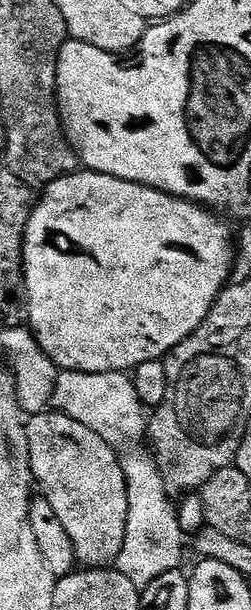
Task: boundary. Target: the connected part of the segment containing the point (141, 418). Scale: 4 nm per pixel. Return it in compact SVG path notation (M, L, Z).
M62 370L57 379L57 387L53 387L51 409L56 413L64 413L69 419L77 419L77 423L89 427L93 435L101 435L101 439L105 439L105 443L113 447L121 463L121 471L125 471L129 515L125 523L125 547L121 547L121 555L117 562L119 573L125 575L129 583L133 583L142 591L149 583L153 583L153 579L161 579L161 575L174 569L182 570L185 534L178 523L179 511L176 502L167 492L159 470L159 460L155 458L152 446L149 444L149 417L145 412L145 407L139 402L134 380L127 373L86 373L85 371Z

